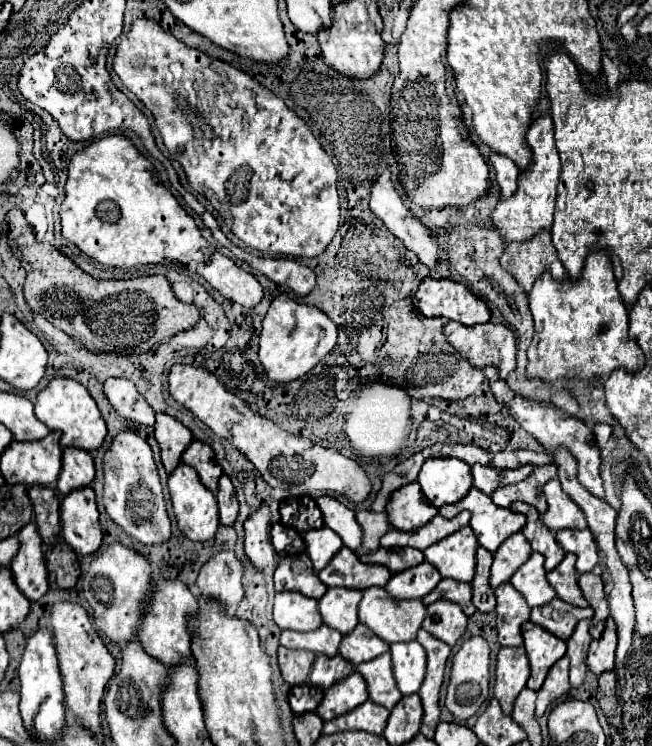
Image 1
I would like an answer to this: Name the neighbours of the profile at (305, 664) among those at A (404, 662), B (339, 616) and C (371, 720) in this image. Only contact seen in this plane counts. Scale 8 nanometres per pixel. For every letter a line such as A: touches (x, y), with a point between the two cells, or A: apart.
A: apart
B: apart
C: apart

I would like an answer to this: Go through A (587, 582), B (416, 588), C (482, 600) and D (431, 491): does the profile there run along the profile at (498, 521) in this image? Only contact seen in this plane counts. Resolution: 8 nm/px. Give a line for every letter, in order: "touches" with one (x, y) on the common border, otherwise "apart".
A: apart
B: apart
C: touches (485, 548)
D: touches (458, 499)

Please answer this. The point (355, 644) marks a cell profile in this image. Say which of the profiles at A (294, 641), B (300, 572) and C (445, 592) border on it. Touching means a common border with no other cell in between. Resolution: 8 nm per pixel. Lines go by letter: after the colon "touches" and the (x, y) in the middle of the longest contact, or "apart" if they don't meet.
A: touches (339, 644)
B: apart
C: apart

